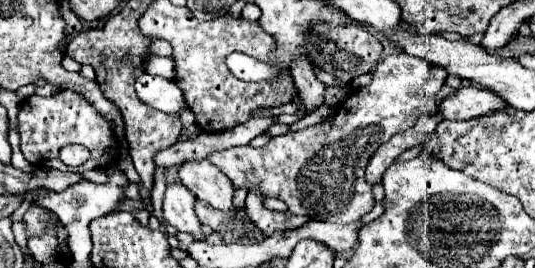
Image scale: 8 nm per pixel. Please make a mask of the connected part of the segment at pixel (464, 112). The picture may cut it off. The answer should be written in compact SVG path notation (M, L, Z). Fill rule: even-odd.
M463 86L443 98L439 106L439 114L445 120L469 120L475 116L503 110L503 108L507 108L507 102L501 96L485 88Z

